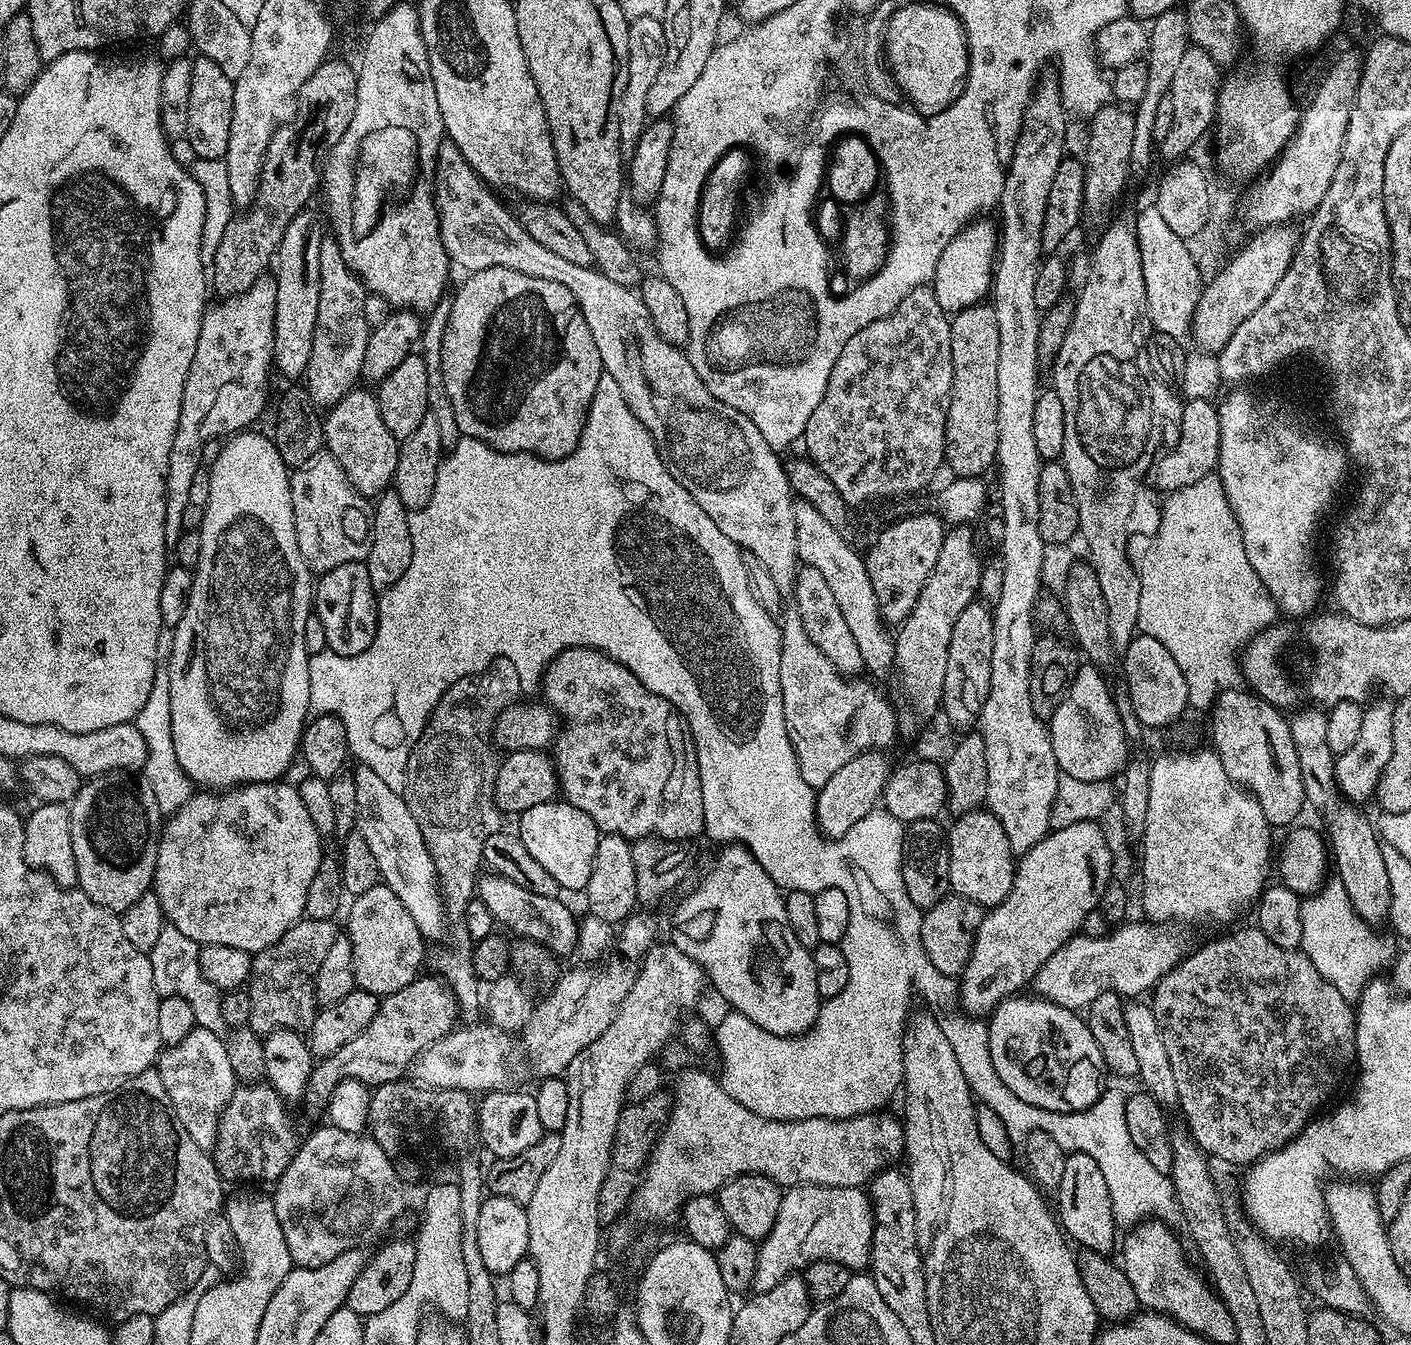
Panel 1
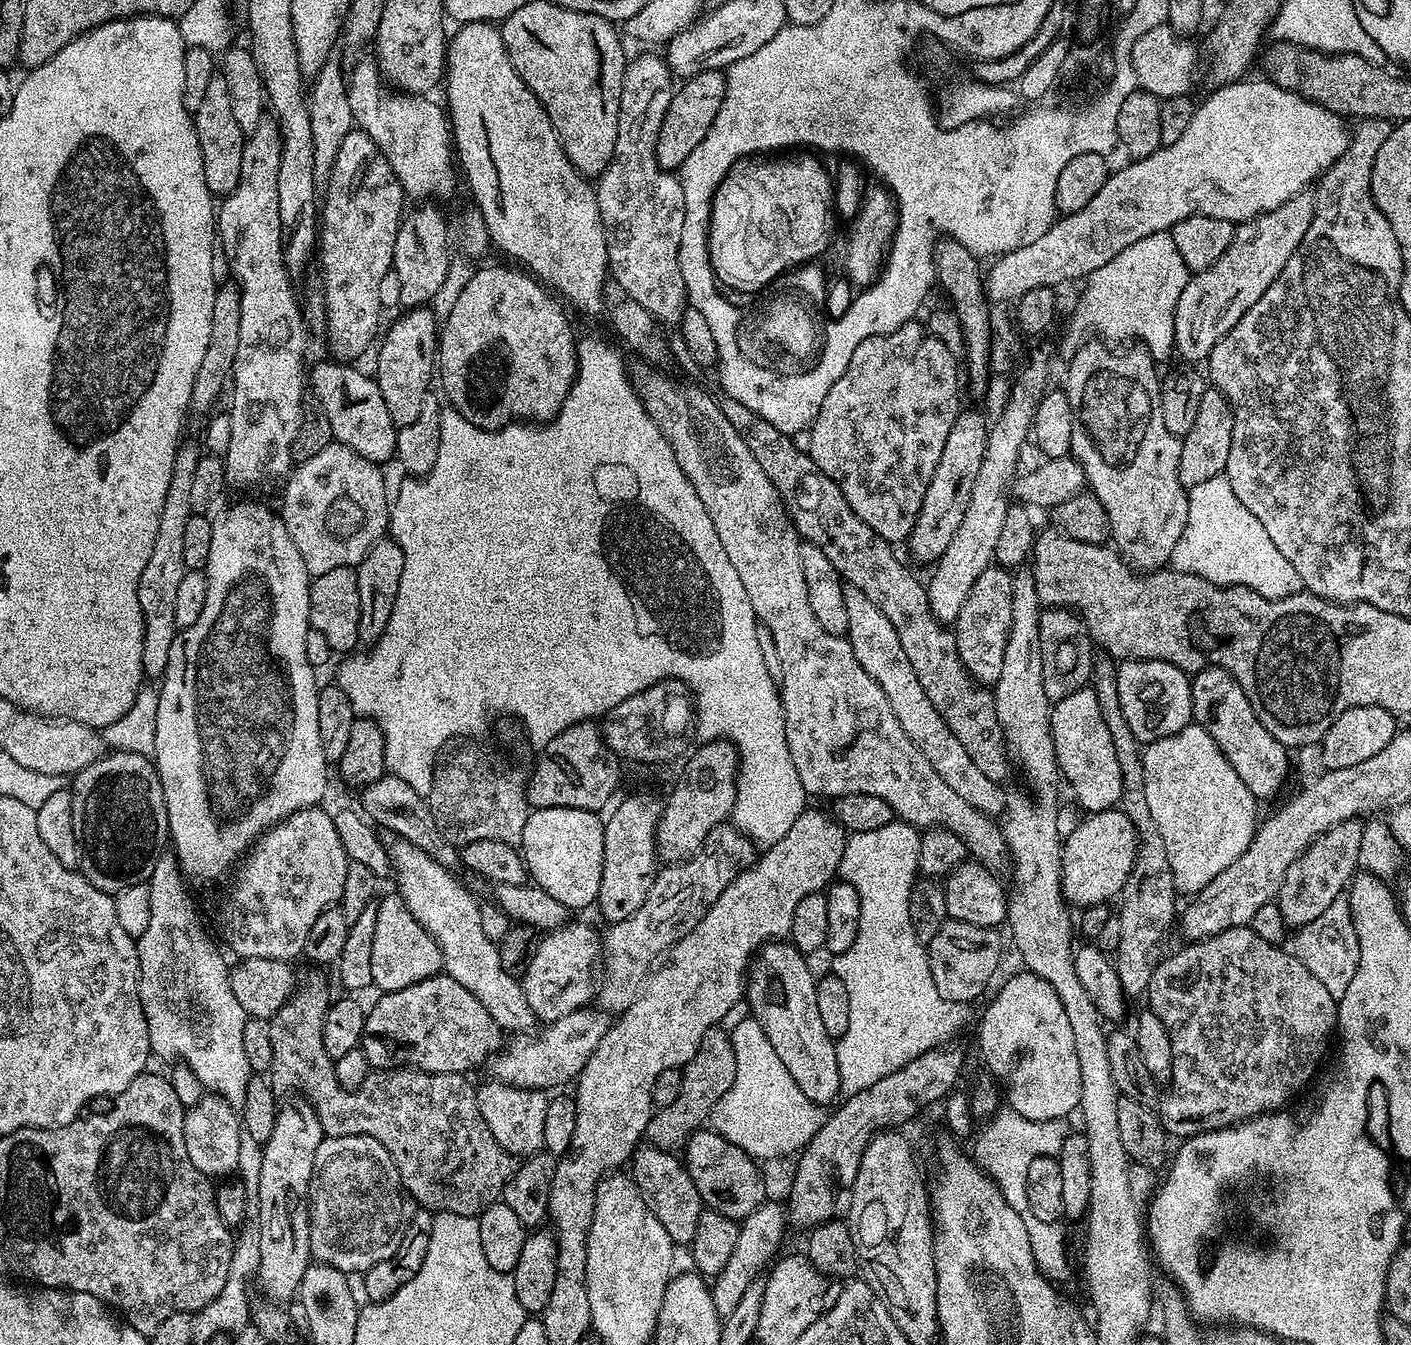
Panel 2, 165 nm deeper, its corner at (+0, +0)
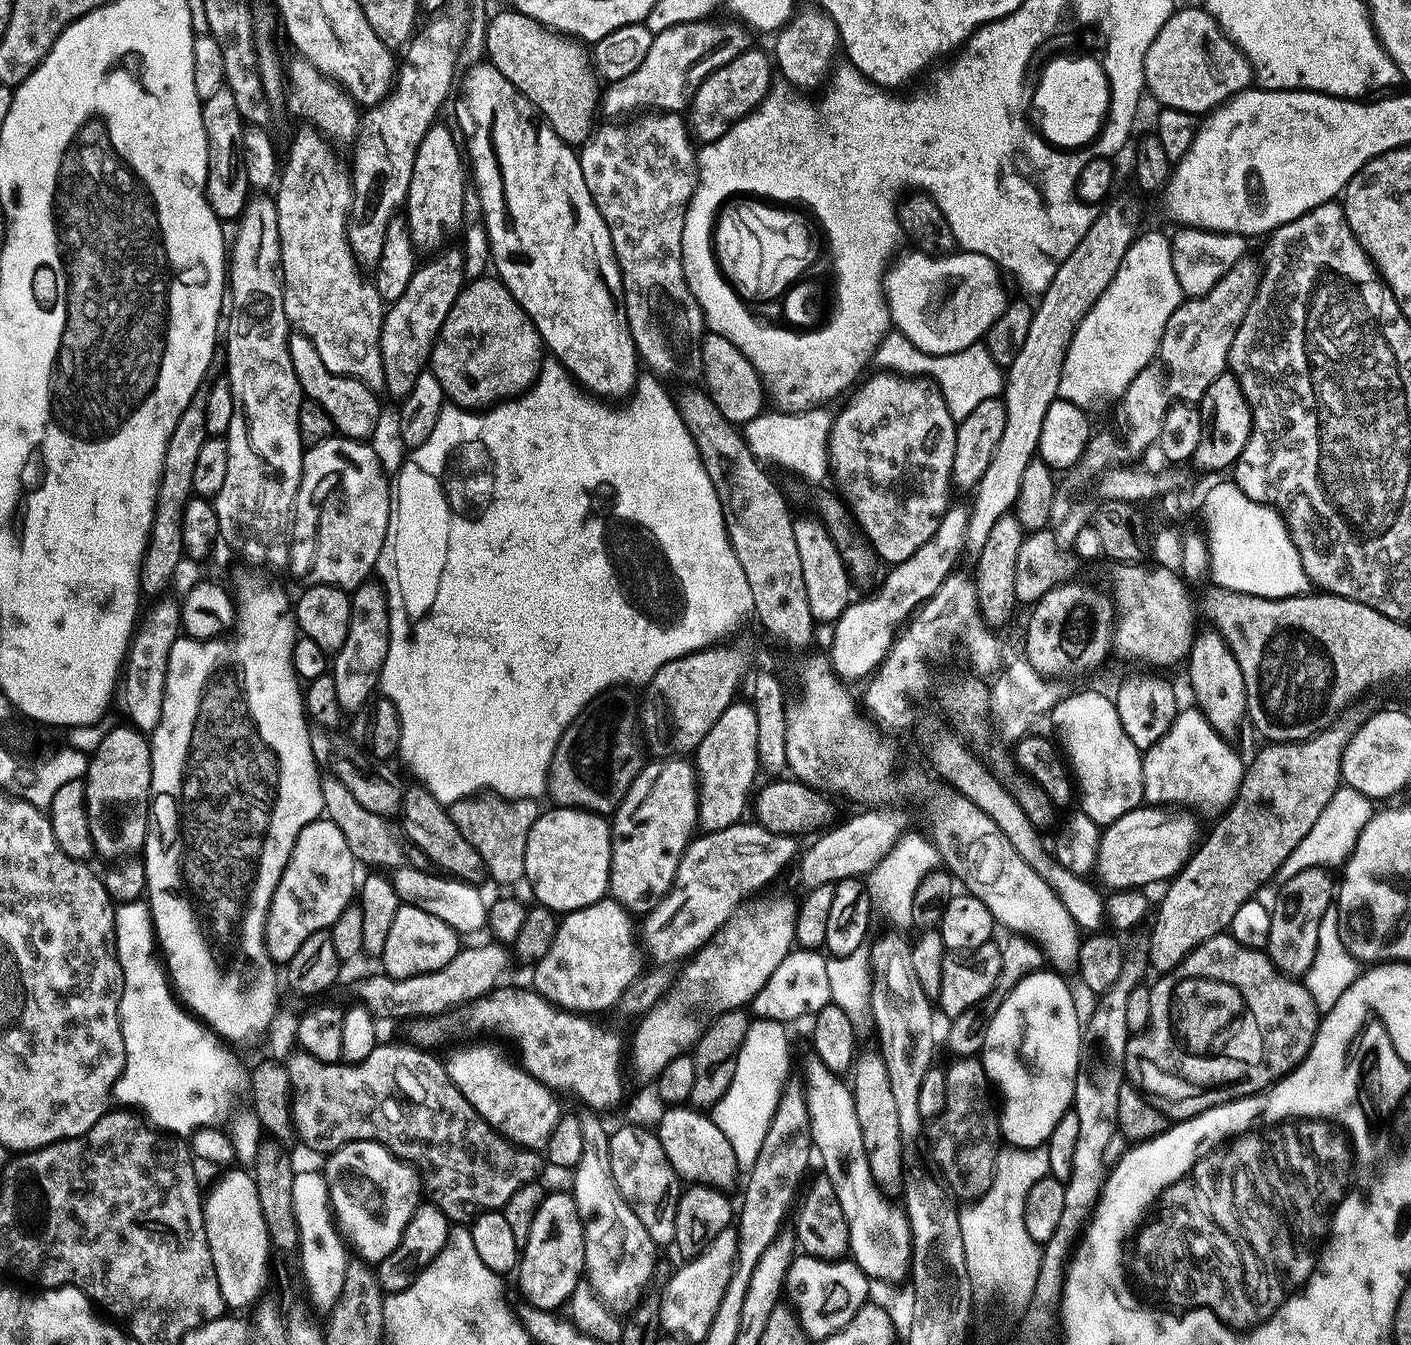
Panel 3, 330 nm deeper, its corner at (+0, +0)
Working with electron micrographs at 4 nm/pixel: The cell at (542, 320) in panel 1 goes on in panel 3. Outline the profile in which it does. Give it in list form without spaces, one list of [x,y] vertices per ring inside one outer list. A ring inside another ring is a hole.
[[[499,278],[488,279],[465,283],[454,306],[450,306],[450,314],[446,314],[446,322],[442,322],[430,357],[430,370],[434,378],[438,378],[438,386],[442,386],[445,397],[465,410],[487,410],[527,392],[535,384],[546,360],[544,341],[534,322]]]

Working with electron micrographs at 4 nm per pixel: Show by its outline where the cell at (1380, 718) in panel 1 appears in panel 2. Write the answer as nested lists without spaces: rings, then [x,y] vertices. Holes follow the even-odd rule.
[[[1354,819],[1345,820],[1343,824],[1326,830],[1292,863],[1290,870],[1286,870],[1278,903],[1288,926],[1299,930],[1303,924],[1314,922],[1314,918],[1318,918],[1318,914],[1322,914],[1330,902],[1341,899],[1362,864],[1359,851],[1363,828],[1363,823]]]

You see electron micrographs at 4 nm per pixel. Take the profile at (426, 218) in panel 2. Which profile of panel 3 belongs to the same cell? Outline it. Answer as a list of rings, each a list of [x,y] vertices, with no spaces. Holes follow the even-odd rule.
[[[437,122],[432,125],[426,138],[422,138],[416,151],[414,170],[410,178],[410,190],[406,201],[409,237],[412,239],[412,246],[417,253],[439,253],[445,247],[444,239],[447,238],[448,232],[457,231],[461,227],[465,183],[465,157],[462,155],[462,151],[454,146],[449,130],[444,128],[442,123]]]

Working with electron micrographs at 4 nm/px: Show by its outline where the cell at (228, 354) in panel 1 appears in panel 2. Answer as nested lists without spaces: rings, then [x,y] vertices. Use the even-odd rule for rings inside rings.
[[[187,444],[176,449],[174,470],[170,478],[166,502],[162,506],[158,534],[154,537],[154,550],[138,582],[138,602],[142,606],[144,619],[142,666],[145,677],[148,678],[163,677],[166,666],[170,662],[170,646],[174,646],[174,638],[178,631],[174,622],[174,601],[178,595],[178,586],[182,583],[186,571],[182,562],[182,550],[186,547],[186,522],[190,522],[190,518],[194,515],[190,506],[190,485],[194,478],[194,466],[198,466],[202,455],[199,447],[196,449],[194,445]]]

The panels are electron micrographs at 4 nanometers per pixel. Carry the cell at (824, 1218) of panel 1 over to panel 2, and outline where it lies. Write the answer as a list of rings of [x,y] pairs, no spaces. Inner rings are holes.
[[[771,1202],[761,1204],[758,1210],[754,1210],[746,1219],[739,1221],[740,1233],[738,1243],[734,1246],[734,1254],[730,1254],[730,1262],[726,1262],[724,1269],[715,1276],[710,1284],[714,1306],[721,1318],[728,1316],[730,1310],[734,1310],[734,1306],[738,1306],[738,1301],[750,1287],[750,1282],[758,1279],[761,1273],[777,1259],[778,1253],[781,1251],[781,1249],[779,1250],[780,1243],[784,1240],[784,1224],[786,1228],[785,1205],[783,1203],[771,1204]]]

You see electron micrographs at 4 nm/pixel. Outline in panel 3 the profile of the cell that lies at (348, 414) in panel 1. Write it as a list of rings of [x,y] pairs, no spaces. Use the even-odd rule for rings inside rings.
[[[293,331],[288,337],[290,358],[294,362],[294,374],[298,374],[303,395],[309,400],[318,402],[326,414],[330,414],[333,429],[341,437],[349,440],[367,441],[368,435],[376,428],[380,420],[380,404],[376,401],[377,393],[368,388],[354,376],[339,376],[330,370],[318,358],[318,350],[301,332]]]

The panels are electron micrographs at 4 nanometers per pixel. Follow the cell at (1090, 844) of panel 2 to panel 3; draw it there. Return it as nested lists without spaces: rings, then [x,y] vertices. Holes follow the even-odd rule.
[[[1141,806],[1139,808],[1135,808],[1134,810],[1130,810],[1126,814],[1122,814],[1122,818],[1118,818],[1113,824],[1107,825],[1107,827],[1105,827],[1100,834],[1100,844],[1097,847],[1097,858],[1094,869],[1095,875],[1100,875],[1101,882],[1105,884],[1106,887],[1104,888],[1108,890],[1115,890],[1118,888],[1143,889],[1145,886],[1148,886],[1144,884],[1156,884],[1159,880],[1165,879],[1164,881],[1167,881],[1169,878],[1175,876],[1176,873],[1179,872],[1185,864],[1187,864],[1188,857],[1192,855],[1194,845],[1197,843],[1196,824],[1192,821],[1192,816],[1193,813],[1188,810],[1169,810],[1164,806]]]

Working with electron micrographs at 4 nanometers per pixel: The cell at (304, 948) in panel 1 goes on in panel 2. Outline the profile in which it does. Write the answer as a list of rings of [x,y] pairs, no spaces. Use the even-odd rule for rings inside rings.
[[[312,970],[316,972],[308,972],[295,985],[295,991],[289,997],[287,1002],[271,1016],[270,1019],[270,1047],[274,1050],[274,1062],[270,1073],[270,1083],[277,1093],[283,1094],[299,1094],[303,1099],[307,1100],[312,1105],[313,1110],[318,1114],[318,1122],[322,1122],[322,1130],[325,1136],[369,1136],[374,1138],[388,1151],[390,1158],[394,1162],[394,1166],[398,1170],[400,1180],[404,1183],[404,1190],[407,1195],[411,1196],[413,1201],[421,1209],[427,1210],[429,1213],[435,1214],[438,1212],[449,1212],[450,1214],[466,1214],[467,1216],[479,1217],[481,1212],[485,1212],[491,1204],[497,1203],[502,1197],[502,1203],[510,1206],[510,1210],[514,1210],[514,1215],[518,1217],[518,1222],[522,1222],[525,1229],[536,1230],[541,1227],[540,1223],[545,1223],[548,1220],[548,1203],[550,1202],[550,1182],[553,1181],[554,1170],[556,1169],[558,1160],[552,1153],[543,1150],[536,1152],[534,1155],[523,1159],[512,1180],[508,1179],[512,1176],[512,1171],[515,1170],[518,1164],[517,1157],[512,1156],[509,1152],[505,1152],[502,1146],[498,1146],[498,1142],[494,1138],[494,1134],[490,1134],[490,1126],[486,1126],[486,1122],[482,1118],[482,1114],[478,1110],[478,1098],[476,1097],[476,1088],[467,1079],[467,1075],[459,1072],[421,1072],[418,1068],[390,1068],[387,1070],[372,1070],[369,1071],[367,1078],[359,1088],[353,1090],[344,1088],[336,1077],[336,1066],[330,1057],[326,1054],[326,1046],[322,1046],[322,1026],[324,1025],[324,1016],[328,1012],[330,1003],[330,995],[328,996],[328,980],[323,976],[323,971]]]

